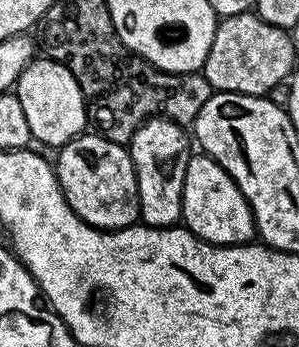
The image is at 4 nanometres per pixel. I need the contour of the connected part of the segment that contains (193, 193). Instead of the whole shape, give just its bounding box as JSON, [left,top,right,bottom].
[182,153,255,245]

